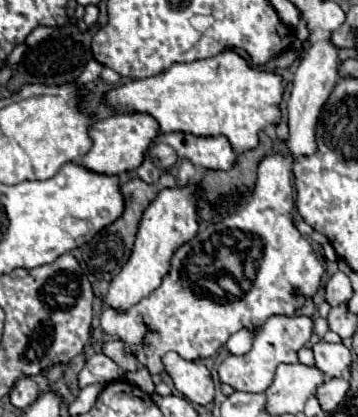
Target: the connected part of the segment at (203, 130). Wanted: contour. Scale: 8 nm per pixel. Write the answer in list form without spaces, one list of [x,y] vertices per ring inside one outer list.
[[[225,51],[209,59],[201,59],[193,63],[177,63],[165,73],[159,73],[155,77],[129,81],[109,91],[107,103],[111,103],[119,111],[141,111],[141,113],[153,115],[163,133],[183,131],[183,133],[193,133],[201,137],[225,135],[231,141],[233,149],[237,153],[243,153],[253,149],[253,141],[255,141],[255,135],[259,135],[259,131],[263,131],[267,125],[277,125],[281,121],[279,103],[283,101],[283,89],[285,89],[285,83],[281,75],[271,71],[259,71],[251,67],[235,51]]]

